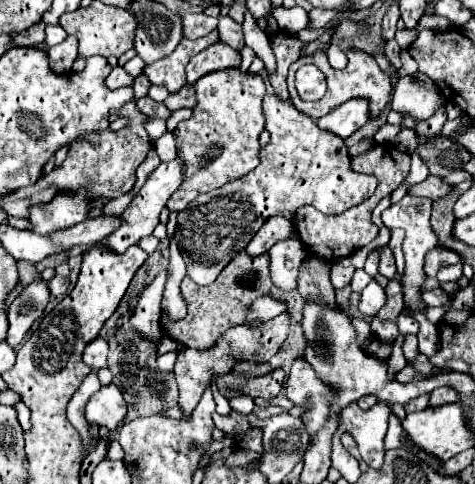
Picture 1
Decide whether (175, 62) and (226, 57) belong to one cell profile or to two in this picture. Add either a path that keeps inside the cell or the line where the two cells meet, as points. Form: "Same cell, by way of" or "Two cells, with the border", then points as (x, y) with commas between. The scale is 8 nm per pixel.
Two cells, with the border (188, 84), (186, 66), (188, 66), (189, 61), (195, 55), (201, 53), (201, 51), (217, 44), (220, 40)

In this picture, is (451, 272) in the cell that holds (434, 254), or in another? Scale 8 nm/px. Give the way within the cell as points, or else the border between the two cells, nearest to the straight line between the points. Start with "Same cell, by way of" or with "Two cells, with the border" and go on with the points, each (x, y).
Two cells, with the border (436, 277), (439, 269), (442, 269), (447, 265), (462, 264)

